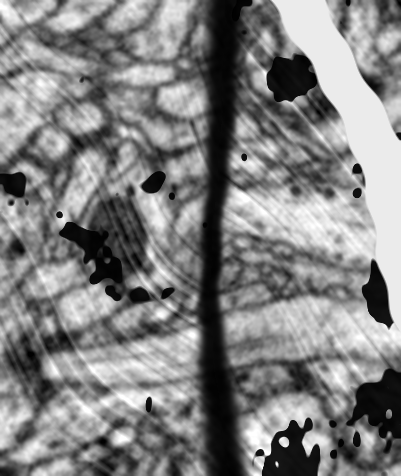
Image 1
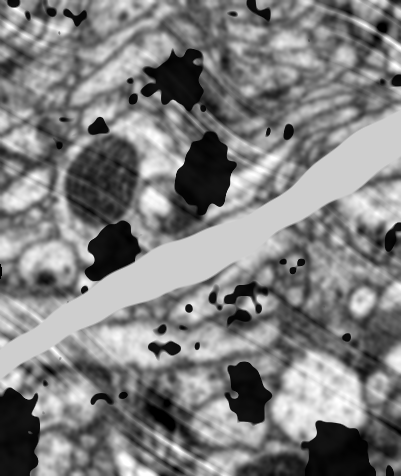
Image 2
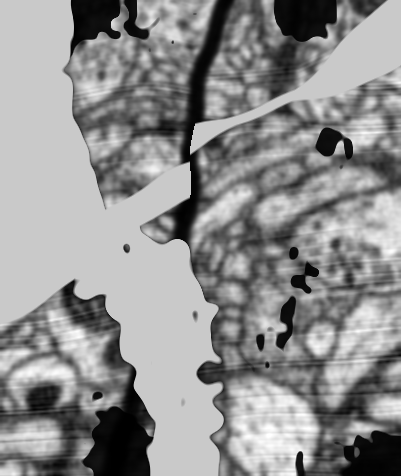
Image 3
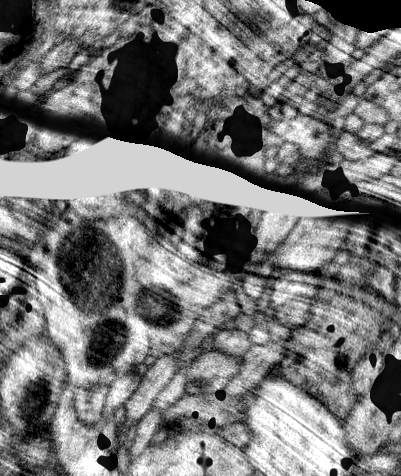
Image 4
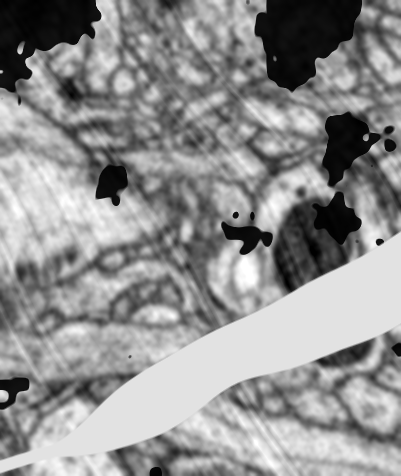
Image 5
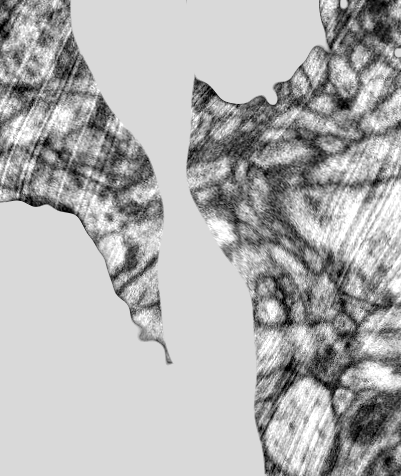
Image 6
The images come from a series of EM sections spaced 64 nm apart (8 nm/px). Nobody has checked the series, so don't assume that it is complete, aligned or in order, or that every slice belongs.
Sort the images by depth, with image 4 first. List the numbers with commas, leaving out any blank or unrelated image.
4, 3, 2, 6, 5, 1

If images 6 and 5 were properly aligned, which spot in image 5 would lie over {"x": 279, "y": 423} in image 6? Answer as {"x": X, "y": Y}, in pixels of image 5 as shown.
{"x": 121, "y": 469}

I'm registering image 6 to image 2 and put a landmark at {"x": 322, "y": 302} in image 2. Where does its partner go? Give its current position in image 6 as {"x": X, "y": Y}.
{"x": 311, "y": 327}

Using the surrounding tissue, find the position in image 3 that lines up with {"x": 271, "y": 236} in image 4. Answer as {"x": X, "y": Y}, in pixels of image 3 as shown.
{"x": 225, "y": 212}

